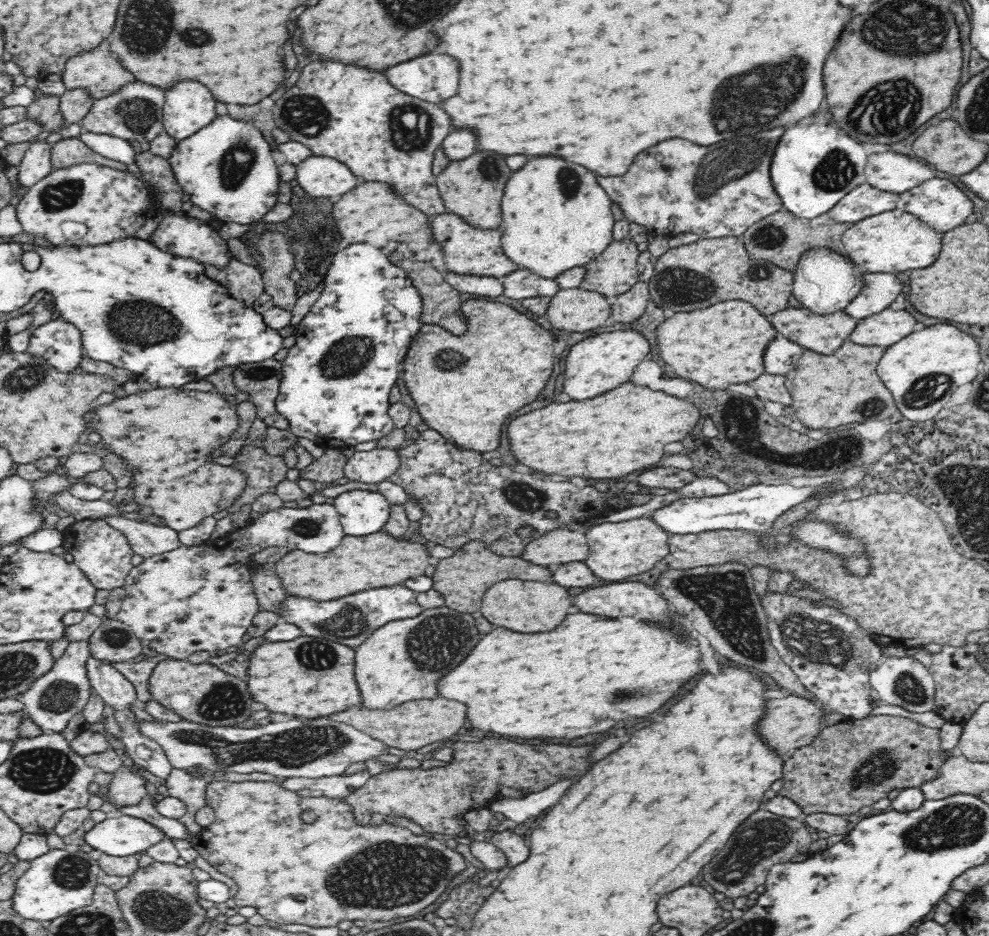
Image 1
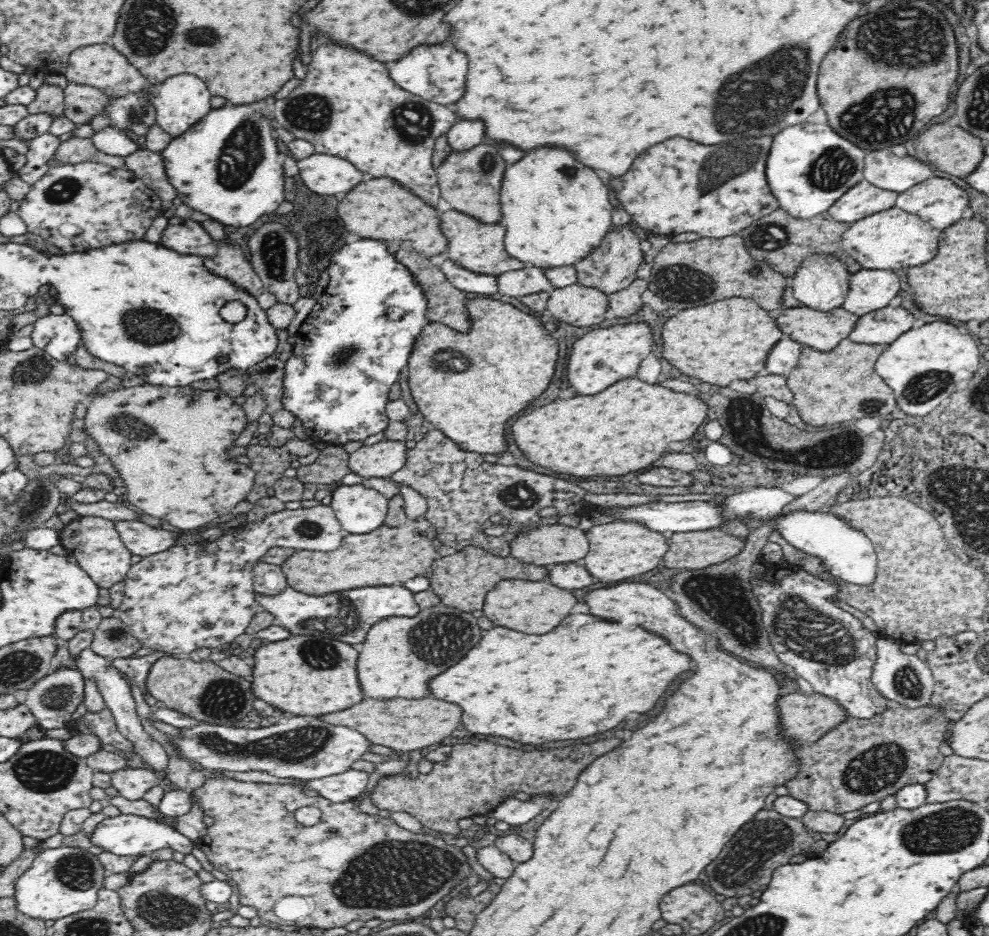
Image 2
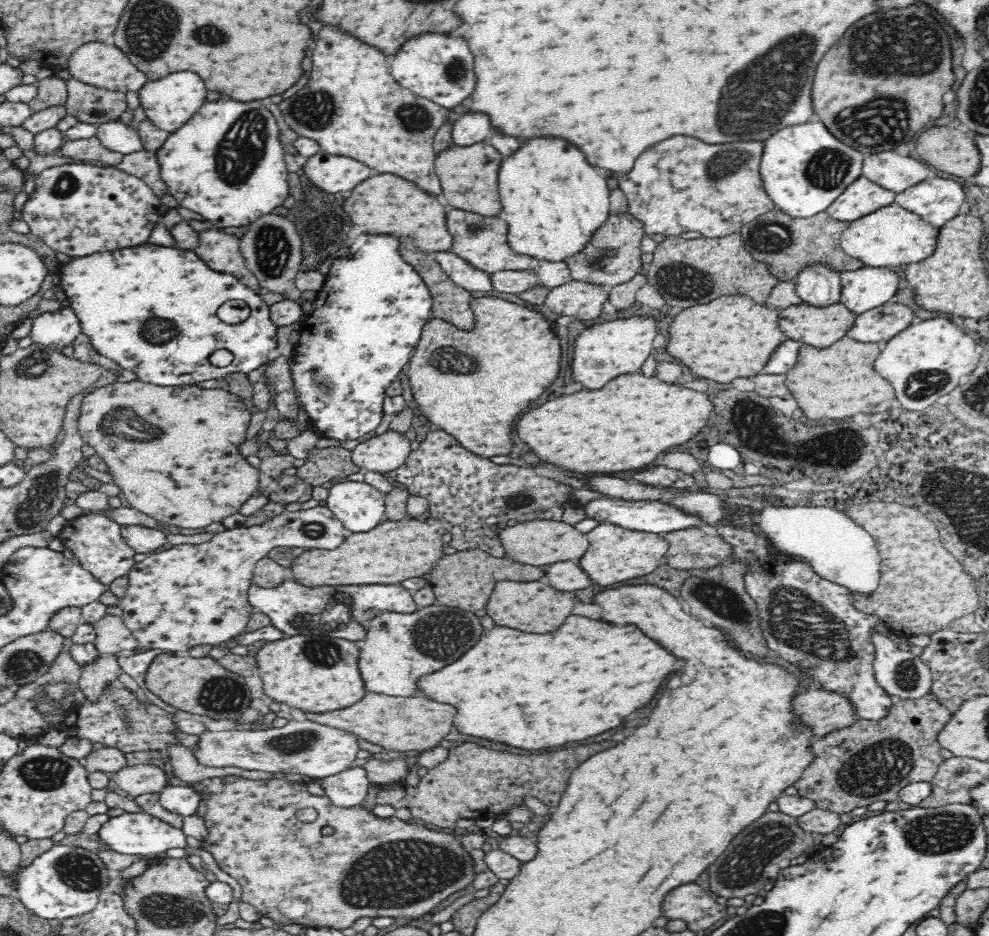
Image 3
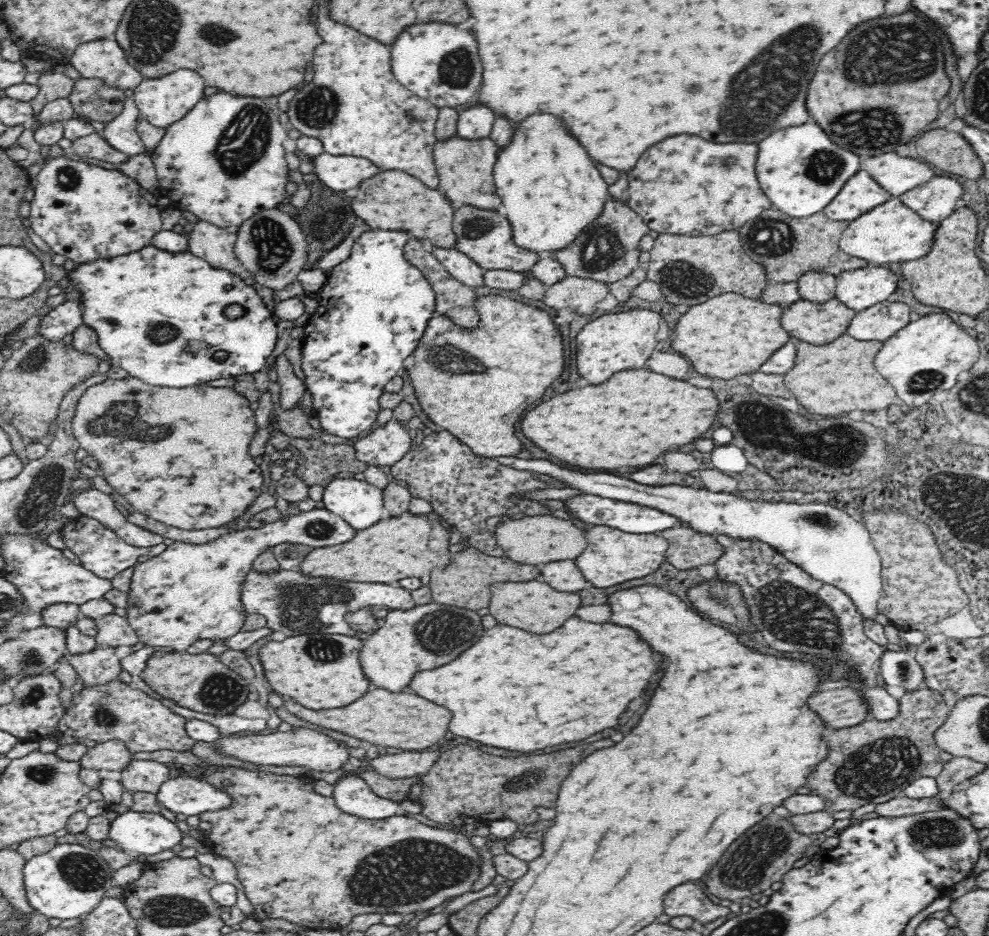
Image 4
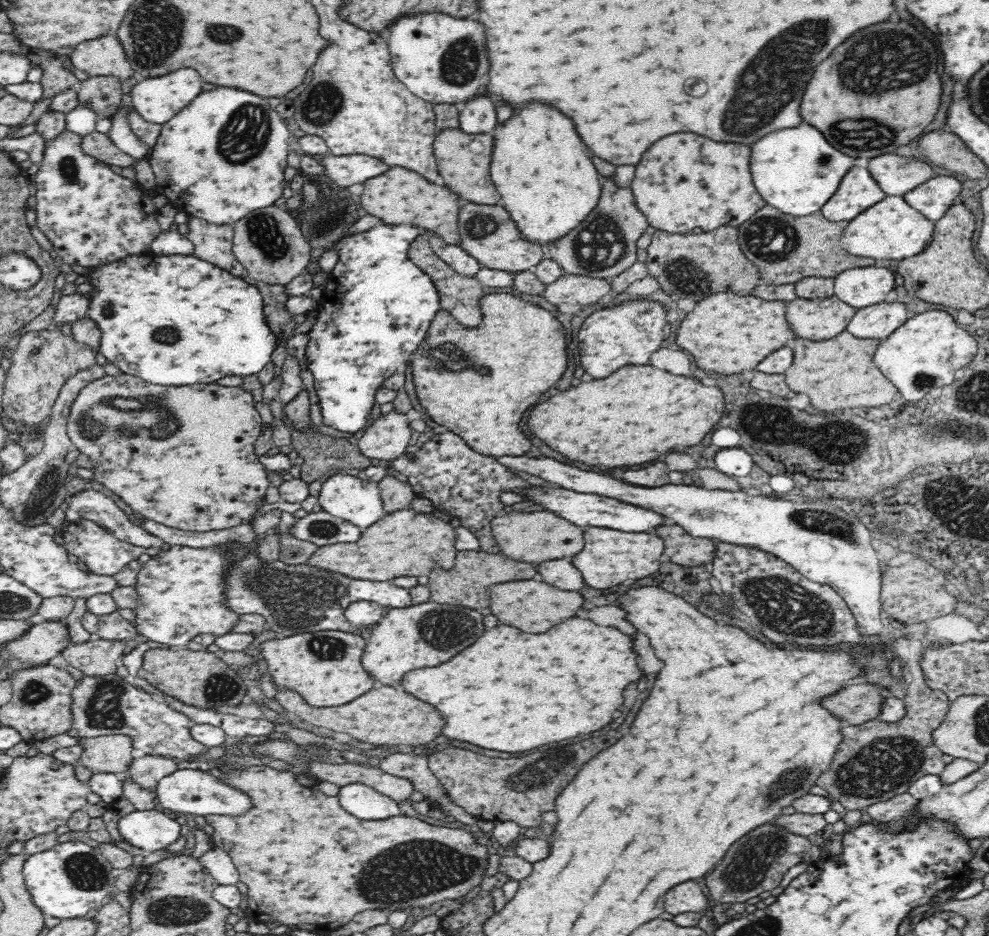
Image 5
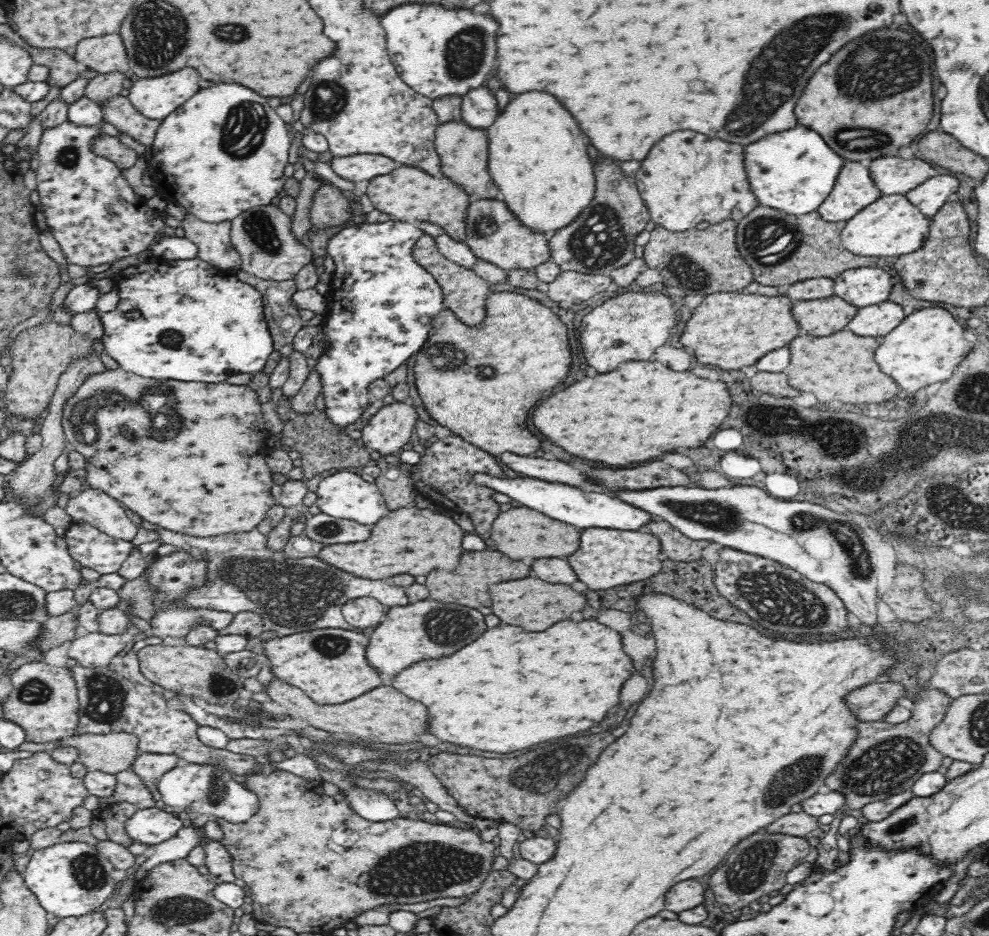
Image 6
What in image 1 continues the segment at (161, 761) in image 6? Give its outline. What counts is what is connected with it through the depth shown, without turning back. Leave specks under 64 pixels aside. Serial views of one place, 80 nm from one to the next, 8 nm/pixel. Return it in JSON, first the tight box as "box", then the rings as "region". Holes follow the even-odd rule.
{"box":[102,769,148,810],"region":[[[121,769],[113,772],[113,779],[102,800],[121,810],[125,806],[134,806],[148,796],[144,779],[139,769]]]}

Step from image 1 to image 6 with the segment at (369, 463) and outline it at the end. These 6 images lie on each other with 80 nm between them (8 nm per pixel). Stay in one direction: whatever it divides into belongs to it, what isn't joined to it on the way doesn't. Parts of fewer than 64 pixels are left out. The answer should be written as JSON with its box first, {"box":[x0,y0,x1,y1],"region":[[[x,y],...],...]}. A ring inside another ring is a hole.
{"box":[362,402,416,455],"region":[[[394,402],[370,418],[362,432],[364,448],[380,455],[393,455],[409,447],[410,434],[416,422],[416,410],[410,402]]]}

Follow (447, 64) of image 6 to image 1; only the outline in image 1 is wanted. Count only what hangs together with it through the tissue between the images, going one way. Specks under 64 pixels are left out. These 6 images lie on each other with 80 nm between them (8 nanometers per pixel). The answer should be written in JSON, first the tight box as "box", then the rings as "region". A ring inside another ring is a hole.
{"box":[385,54,460,102],"region":[[[426,54],[403,62],[385,70],[386,79],[394,88],[398,88],[401,93],[408,96],[426,100],[426,102],[440,102],[446,100],[450,96],[454,96],[458,92],[458,76],[460,76],[460,66],[458,62],[454,62],[454,58],[446,56],[446,54]]]}

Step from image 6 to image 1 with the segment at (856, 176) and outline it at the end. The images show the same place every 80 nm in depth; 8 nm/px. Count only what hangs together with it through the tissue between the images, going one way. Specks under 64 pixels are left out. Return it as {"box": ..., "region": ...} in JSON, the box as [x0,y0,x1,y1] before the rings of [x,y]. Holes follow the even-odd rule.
{"box":[826,183,898,224],"region":[[[864,183],[846,194],[826,214],[836,222],[853,224],[869,216],[896,209],[898,199],[898,193],[883,191]]]}

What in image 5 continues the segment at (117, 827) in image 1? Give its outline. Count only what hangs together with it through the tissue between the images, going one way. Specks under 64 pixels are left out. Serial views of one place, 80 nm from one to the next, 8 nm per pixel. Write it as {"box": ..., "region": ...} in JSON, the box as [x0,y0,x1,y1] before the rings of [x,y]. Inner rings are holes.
{"box":[118,809,180,853],"region":[[[156,809],[135,810],[118,820],[120,840],[151,853],[176,842],[180,838],[180,827],[174,816]]]}

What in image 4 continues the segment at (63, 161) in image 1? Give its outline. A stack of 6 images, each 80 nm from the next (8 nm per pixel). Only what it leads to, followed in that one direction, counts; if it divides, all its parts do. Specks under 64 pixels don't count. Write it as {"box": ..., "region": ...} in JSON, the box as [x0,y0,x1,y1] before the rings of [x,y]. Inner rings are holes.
{"box":[65,132,127,164],"region":[[[99,132],[77,138],[65,145],[69,153],[76,154],[80,158],[94,158],[94,160],[103,160],[112,164],[120,164],[127,158],[127,154],[112,148]]]}

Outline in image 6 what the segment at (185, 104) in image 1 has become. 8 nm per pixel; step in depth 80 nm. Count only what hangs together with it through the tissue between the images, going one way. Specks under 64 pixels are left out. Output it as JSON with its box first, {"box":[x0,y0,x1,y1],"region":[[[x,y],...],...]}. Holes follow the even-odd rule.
{"box":[128,68,200,122],"region":[[[194,68],[152,78],[141,78],[129,88],[128,100],[142,115],[162,122],[170,113],[192,98],[200,86]]]}

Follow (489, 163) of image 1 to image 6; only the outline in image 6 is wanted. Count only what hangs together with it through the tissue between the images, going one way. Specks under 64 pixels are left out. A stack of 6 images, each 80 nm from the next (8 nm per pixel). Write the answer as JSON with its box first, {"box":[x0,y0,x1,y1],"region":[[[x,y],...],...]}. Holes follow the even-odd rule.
{"box":[435,121,502,200],"region":[[[452,121],[438,125],[435,134],[435,149],[441,163],[441,171],[452,183],[462,187],[466,195],[478,196],[480,200],[498,199],[502,194],[488,174],[489,138],[486,129],[472,129],[464,121]]]}

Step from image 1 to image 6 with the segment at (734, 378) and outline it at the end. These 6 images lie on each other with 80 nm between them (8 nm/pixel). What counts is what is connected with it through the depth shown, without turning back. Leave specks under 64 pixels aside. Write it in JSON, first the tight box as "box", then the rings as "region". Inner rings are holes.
{"box":[679,292,802,370],"region":[[[742,292],[709,294],[694,309],[679,341],[702,364],[720,366],[722,370],[740,370],[756,364],[764,354],[776,348],[788,347],[790,341],[802,334],[790,310],[792,300],[786,295],[766,298]]]}

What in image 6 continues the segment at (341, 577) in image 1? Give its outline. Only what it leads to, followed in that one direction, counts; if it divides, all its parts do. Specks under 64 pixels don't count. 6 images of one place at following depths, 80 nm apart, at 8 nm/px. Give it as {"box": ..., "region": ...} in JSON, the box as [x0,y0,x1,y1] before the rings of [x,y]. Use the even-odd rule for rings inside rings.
{"box":[315,505,464,580],"region":[[[411,505],[389,511],[385,518],[372,526],[366,540],[325,545],[315,557],[360,578],[390,580],[390,576],[396,574],[426,576],[434,568],[454,570],[458,566],[462,554],[462,534],[464,531],[451,520],[450,513]]]}

